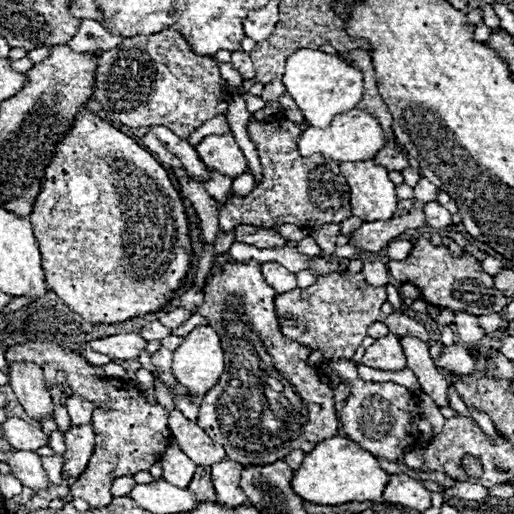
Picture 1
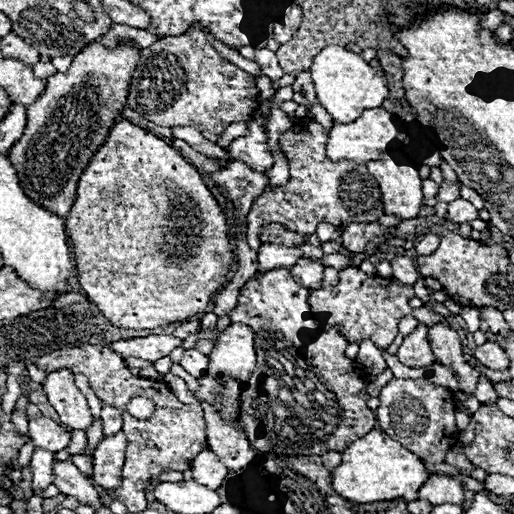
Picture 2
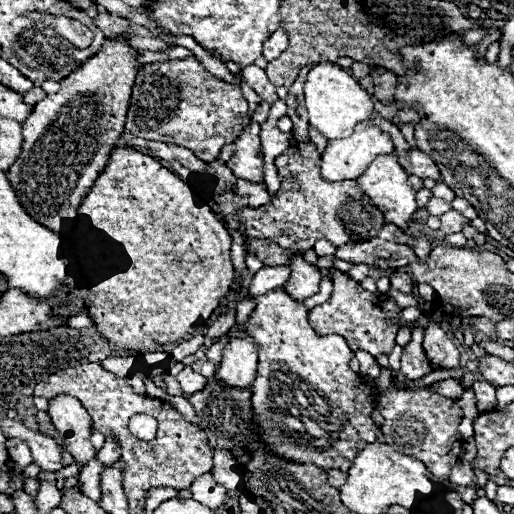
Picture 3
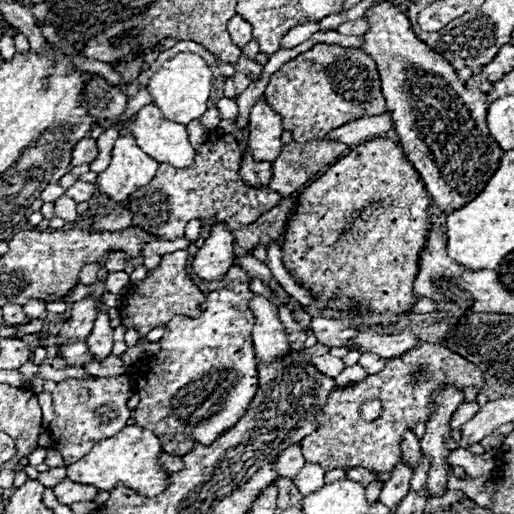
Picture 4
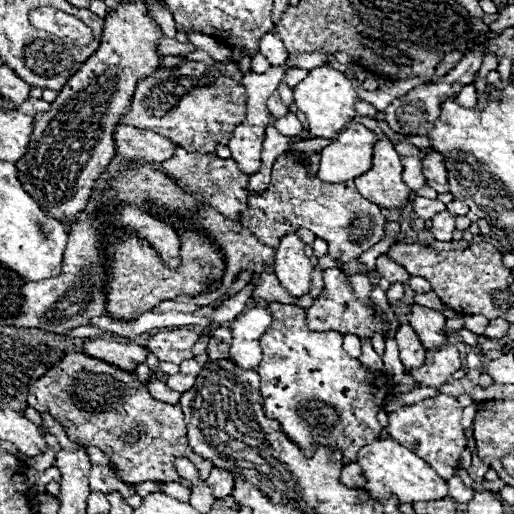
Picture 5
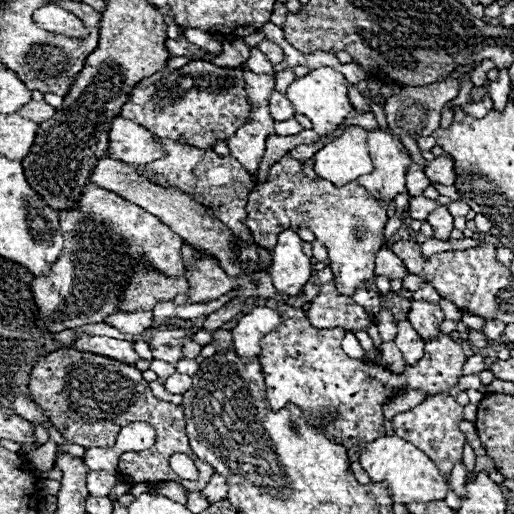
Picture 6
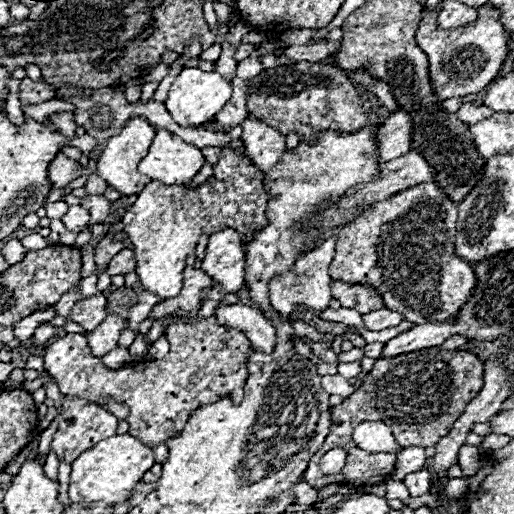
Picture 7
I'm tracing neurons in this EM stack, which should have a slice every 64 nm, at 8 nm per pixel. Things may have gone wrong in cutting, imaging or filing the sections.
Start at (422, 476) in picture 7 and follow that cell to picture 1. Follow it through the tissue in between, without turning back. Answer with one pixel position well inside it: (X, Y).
(79, 409)

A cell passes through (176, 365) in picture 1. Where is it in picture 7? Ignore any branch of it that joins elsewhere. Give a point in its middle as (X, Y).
(260, 330)

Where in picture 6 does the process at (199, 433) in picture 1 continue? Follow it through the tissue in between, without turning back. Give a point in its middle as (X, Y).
(216, 489)

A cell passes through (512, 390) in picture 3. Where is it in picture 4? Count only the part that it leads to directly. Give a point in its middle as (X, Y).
(13, 378)

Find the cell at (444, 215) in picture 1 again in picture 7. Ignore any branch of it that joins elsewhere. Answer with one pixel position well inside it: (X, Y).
(77, 218)

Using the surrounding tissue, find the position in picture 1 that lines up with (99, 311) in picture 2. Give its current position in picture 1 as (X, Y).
(67, 309)

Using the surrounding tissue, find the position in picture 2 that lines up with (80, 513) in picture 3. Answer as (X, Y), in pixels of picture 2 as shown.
(77, 491)

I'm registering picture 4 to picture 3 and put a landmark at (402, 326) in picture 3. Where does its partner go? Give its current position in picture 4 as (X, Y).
(111, 310)

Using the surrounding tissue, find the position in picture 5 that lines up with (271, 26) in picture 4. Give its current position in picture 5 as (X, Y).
(241, 42)

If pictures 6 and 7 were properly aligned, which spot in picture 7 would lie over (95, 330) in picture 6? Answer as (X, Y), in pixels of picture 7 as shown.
(418, 330)

